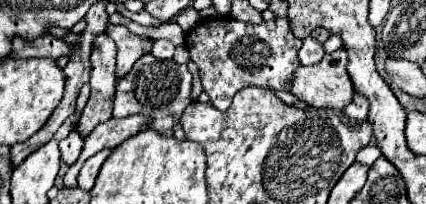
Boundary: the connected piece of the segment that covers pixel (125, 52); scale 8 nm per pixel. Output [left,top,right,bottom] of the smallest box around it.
[105,25,153,77]

